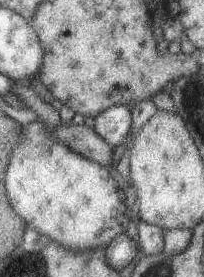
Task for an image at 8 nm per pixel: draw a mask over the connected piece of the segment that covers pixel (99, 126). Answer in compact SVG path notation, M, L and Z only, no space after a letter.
M126 104L112 106L98 114L92 121L96 133L112 148L126 141L132 125L131 110Z

